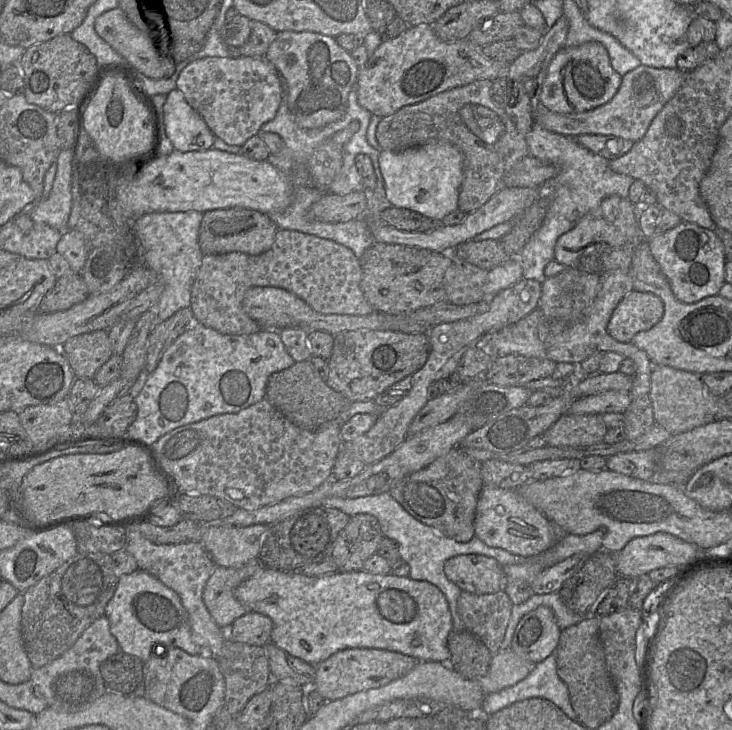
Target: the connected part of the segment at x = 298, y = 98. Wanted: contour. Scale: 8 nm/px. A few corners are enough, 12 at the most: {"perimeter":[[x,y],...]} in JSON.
{"perimeter":[[281,31],[265,58],[299,127],[344,116],[360,66],[335,37]]}

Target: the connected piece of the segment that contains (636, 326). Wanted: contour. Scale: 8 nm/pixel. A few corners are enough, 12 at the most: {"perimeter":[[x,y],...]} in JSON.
{"perimeter":[[633,290],[616,306],[608,333],[631,342],[663,317],[653,293]]}

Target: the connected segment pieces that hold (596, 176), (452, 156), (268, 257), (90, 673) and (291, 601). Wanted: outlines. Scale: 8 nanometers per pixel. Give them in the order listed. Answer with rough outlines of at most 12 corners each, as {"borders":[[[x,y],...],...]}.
{"borders":[[[534,121],[529,154],[557,168],[549,207],[518,258],[543,282],[556,242],[634,178]],[[435,142],[381,150],[391,206],[438,221],[458,209],[464,160]],[[279,229],[271,248],[203,255],[190,309],[230,335],[262,329],[242,308],[278,287],[320,314],[368,315],[360,259]],[[105,616],[32,670],[47,707],[78,712],[108,691],[100,664],[118,652]],[[263,566],[234,591],[313,666],[349,648],[447,664],[433,584]]]}

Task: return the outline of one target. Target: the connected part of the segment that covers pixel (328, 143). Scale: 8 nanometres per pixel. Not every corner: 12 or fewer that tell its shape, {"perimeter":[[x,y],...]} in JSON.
{"perimeter":[[358,122],[312,153],[290,150],[282,137],[259,132],[267,160],[295,185],[327,192],[341,170],[344,145]]}

